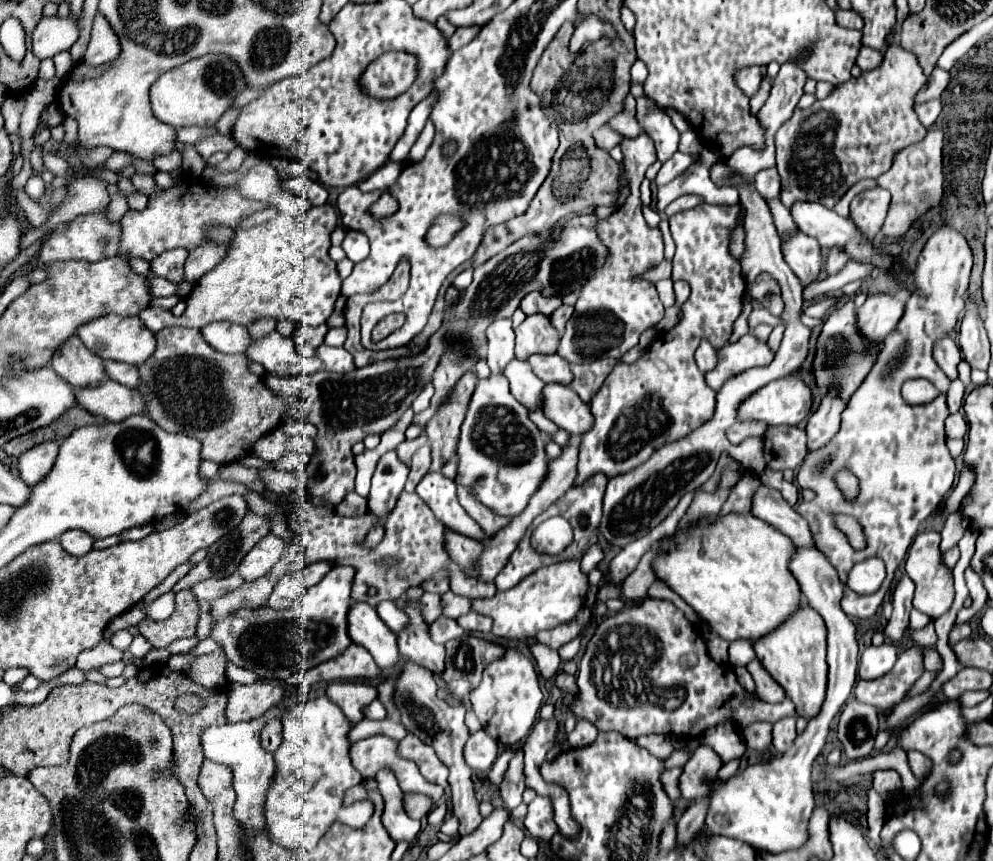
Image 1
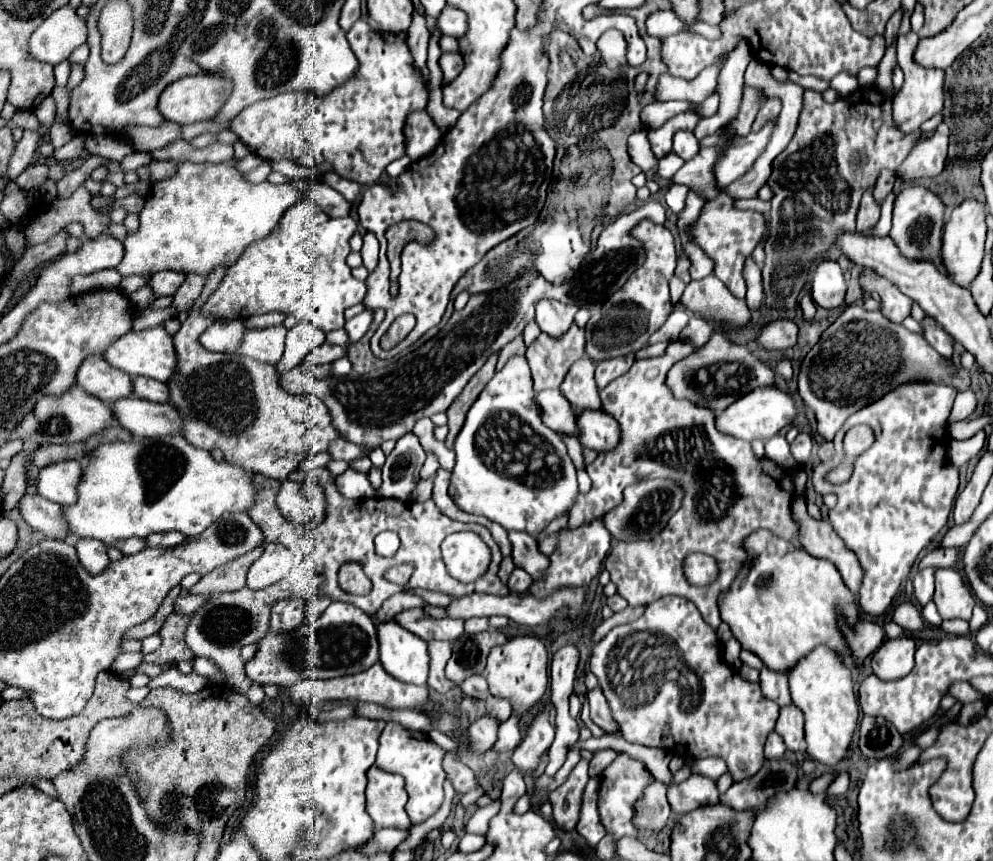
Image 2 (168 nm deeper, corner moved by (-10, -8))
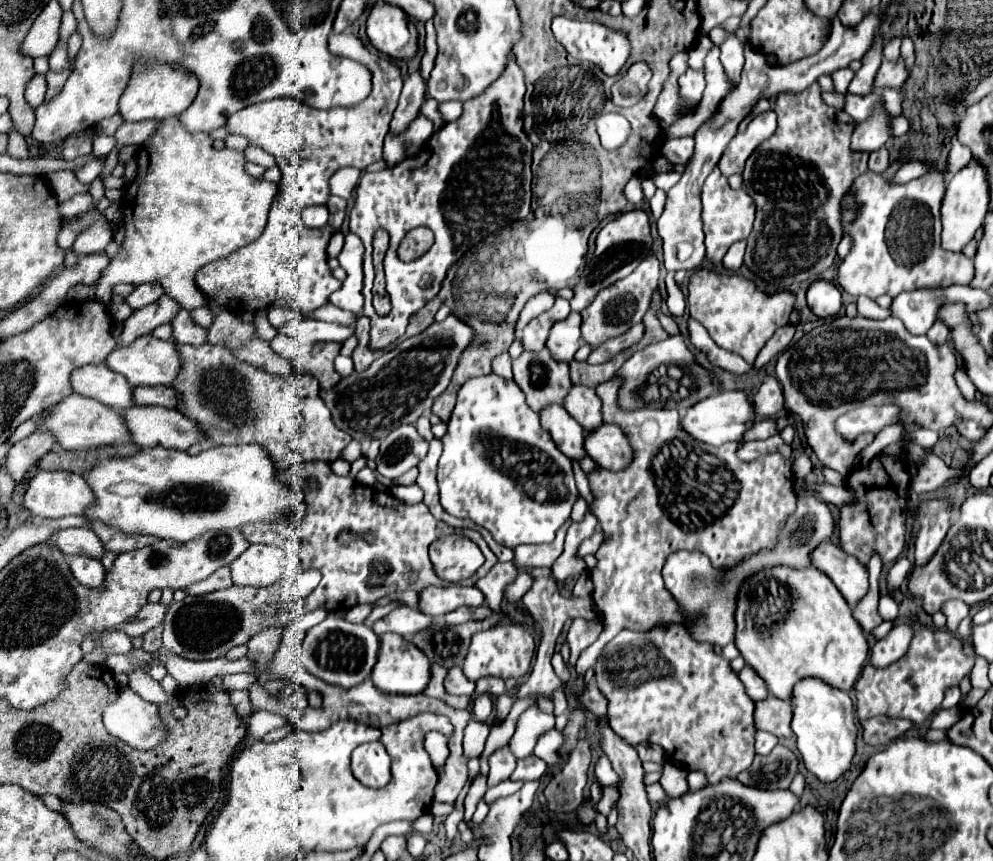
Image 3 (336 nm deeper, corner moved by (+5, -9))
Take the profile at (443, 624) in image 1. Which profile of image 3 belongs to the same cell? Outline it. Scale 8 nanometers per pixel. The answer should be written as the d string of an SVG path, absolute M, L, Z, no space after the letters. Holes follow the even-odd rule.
M400 605L396 609L392 609L386 617L378 619L372 629L378 633L378 635L384 635L386 631L388 633L398 633L398 635L414 635L422 629L426 629L430 625L430 617L424 615L422 611L414 611L412 607L408 605Z

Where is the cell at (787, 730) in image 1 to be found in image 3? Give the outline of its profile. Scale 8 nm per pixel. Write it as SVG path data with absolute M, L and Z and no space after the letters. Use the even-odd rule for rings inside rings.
M768 695L764 701L756 703L754 709L756 727L768 733L774 733L776 737L792 737L790 721L792 721L792 705L784 699L776 699L774 695Z

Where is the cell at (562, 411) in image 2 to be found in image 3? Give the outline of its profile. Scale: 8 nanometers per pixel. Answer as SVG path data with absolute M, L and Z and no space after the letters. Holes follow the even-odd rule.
M550 405L540 413L542 427L552 435L556 445L564 455L568 455L572 461L580 463L586 457L584 451L584 429L568 415L568 411L560 405Z

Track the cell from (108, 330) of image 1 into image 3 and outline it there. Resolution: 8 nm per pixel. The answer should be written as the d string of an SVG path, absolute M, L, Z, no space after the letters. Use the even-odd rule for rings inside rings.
M144 335L144 337L138 337L132 345L128 347L116 347L108 359L106 359L106 365L116 371L116 373L122 373L128 383L132 387L140 387L140 385L172 385L178 371L180 371L180 359L178 359L178 349L176 349L176 343L172 339L168 341L160 341L152 335Z

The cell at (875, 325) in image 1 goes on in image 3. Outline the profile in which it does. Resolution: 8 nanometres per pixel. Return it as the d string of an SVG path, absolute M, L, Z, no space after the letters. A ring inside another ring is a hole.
M868 171L860 175L848 191L856 191L856 211L848 211L848 215L844 215L842 209L842 229L844 235L852 239L852 249L838 265L838 283L846 293L854 297L866 295L870 299L880 295L896 297L898 293L916 287L948 287L954 283L970 283L970 279L973 279L972 259L964 257L962 253L944 251L940 245L940 203L946 193L946 181L940 171L930 171L928 175L902 185L888 183L880 175Z

